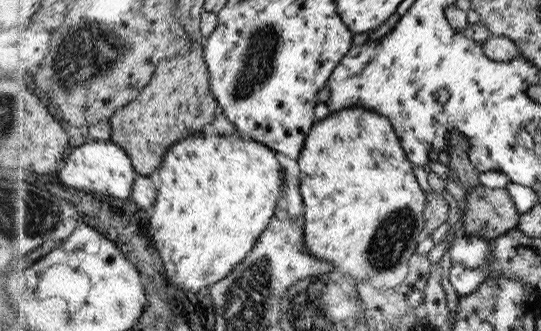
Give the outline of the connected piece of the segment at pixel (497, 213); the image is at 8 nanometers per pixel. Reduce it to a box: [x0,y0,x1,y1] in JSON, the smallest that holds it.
[462,185,521,240]

